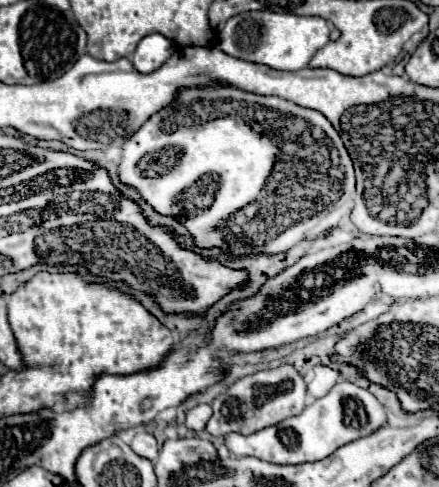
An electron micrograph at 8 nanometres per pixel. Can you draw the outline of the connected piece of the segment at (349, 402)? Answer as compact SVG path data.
M340 381L314 405L306 407L300 415L288 417L286 421L280 421L278 425L266 427L252 435L230 433L226 435L224 441L234 455L252 455L270 463L296 465L320 461L330 453L334 453L338 447L356 441L360 437L366 437L386 423L388 423L386 411L370 391L360 389L348 381Z

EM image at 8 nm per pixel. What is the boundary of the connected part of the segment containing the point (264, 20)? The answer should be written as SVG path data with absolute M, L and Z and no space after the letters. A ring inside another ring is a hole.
M246 11L226 21L226 27L218 33L218 47L232 57L262 63L280 71L298 71L308 67L312 55L330 41L328 35L328 23L322 17L300 17L294 13L274 11Z

